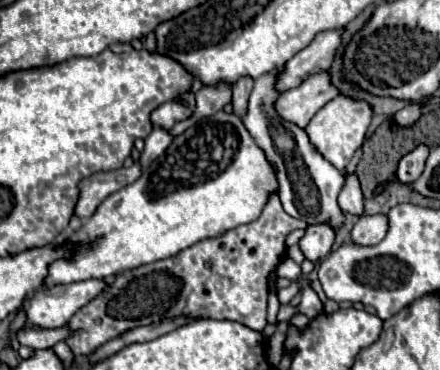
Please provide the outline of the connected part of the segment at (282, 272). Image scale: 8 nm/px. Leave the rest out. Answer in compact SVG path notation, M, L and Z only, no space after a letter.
M286 257L279 264L277 269L277 276L289 280L298 280L302 275L301 267L295 263L291 258Z

